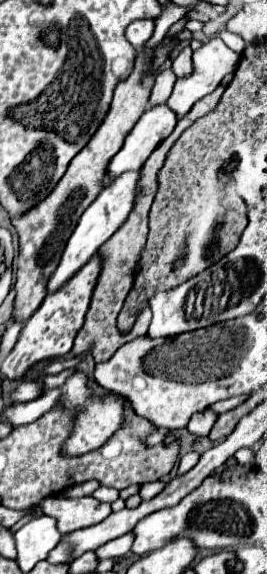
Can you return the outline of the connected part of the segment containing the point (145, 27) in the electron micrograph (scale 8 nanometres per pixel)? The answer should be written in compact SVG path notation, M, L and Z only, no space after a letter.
M137 19L137 21L131 21L127 25L125 37L135 49L141 49L149 41L149 37L153 35L153 29L155 29L153 19Z

